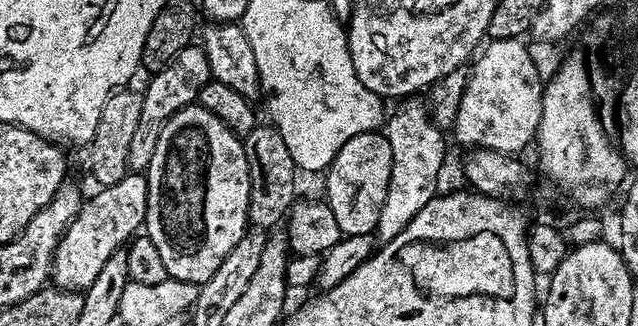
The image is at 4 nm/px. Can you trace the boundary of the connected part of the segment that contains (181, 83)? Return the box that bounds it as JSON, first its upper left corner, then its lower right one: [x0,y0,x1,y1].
[127,44,212,172]

